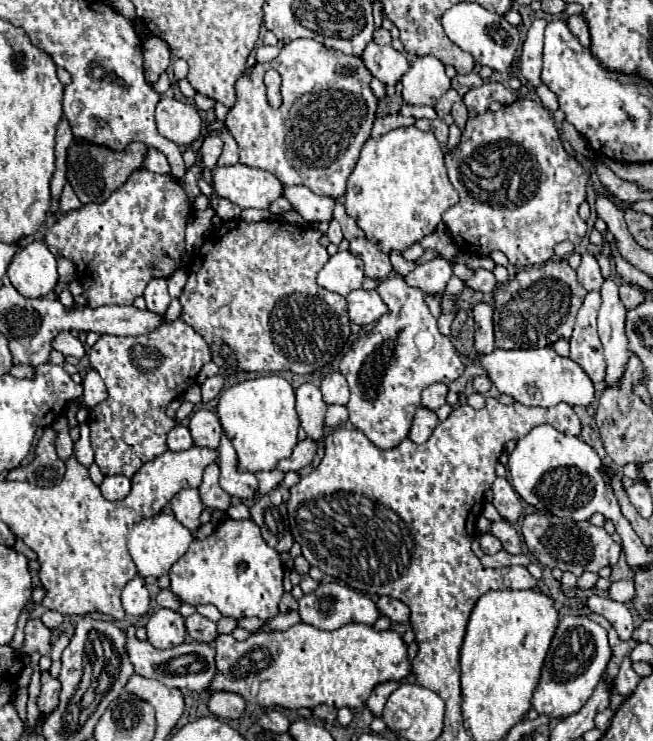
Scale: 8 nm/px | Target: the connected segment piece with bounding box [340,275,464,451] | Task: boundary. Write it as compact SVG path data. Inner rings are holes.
M388 277L378 289L390 313L380 317L372 331L362 333L340 361L340 373L350 387L350 423L360 429L378 449L398 447L410 431L412 417L420 407L420 393L430 383L450 383L464 373L464 363L452 341L444 337L426 305L426 293L404 281Z

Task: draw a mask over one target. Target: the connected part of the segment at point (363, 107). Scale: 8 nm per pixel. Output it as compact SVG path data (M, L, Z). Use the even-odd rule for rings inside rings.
M296 39L286 43L274 61L264 65L256 63L254 69L246 71L236 81L238 103L228 111L224 125L228 127L228 131L232 133L232 137L240 147L240 163L270 171L284 185L306 185L316 195L324 195L332 199L342 197L346 189L346 179L350 177L358 161L362 145L370 137L376 117L378 99L370 89L370 81L372 75L364 67L360 57L344 55L336 49L316 43L314 39ZM268 69L276 69L282 77L284 103L280 109L272 109L266 103L266 87L262 83L262 77Z

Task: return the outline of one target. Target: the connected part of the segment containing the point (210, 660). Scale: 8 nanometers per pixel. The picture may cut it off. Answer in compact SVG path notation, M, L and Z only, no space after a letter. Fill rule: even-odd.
M128 635L126 649L128 649L130 661L134 665L134 671L138 675L156 679L156 681L164 683L166 687L202 693L212 683L212 677L216 677L216 651L214 651L214 647L204 645L200 641L190 641L190 643L182 643L178 647L160 651L160 649L152 647L148 641L138 641L136 635Z

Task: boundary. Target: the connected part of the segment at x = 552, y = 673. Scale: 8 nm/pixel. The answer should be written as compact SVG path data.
M564 615L544 659L540 683L532 695L532 707L540 715L556 719L580 711L598 685L610 657L612 651L608 645L608 635L602 625L588 619L586 615Z

